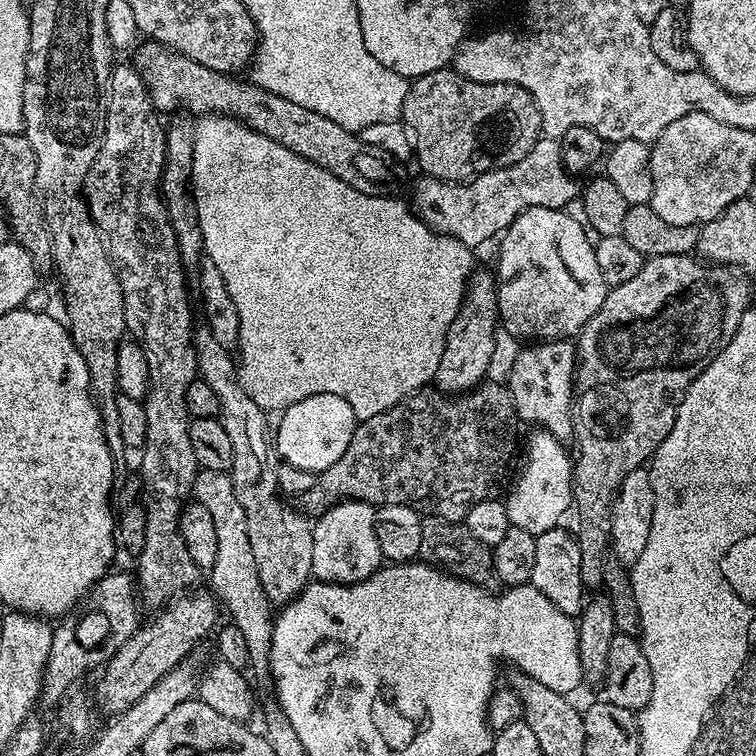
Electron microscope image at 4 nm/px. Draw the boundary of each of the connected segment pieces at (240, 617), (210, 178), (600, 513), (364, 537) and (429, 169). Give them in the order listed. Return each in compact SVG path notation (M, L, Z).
M201 469L197 471L195 482L193 484L193 499L200 505L206 507L213 519L214 530L217 531L217 557L214 560L214 566L209 569L210 585L213 595L219 600L219 603L224 606L229 614L228 618L231 623L238 626L238 630L242 632L242 636L246 640L246 648L248 654L249 671L253 681L259 688L268 689L271 687L271 664L269 662L270 646L273 638L273 622L274 616L272 606L265 596L261 588L261 582L256 570L256 561L252 555L252 548L247 533L247 523L245 513L236 497L234 486L231 478L227 473L218 471L206 471Z
M201 116L195 121L195 126L190 191L196 201L198 222L204 235L204 256L218 266L238 310L240 325L236 348L240 352L239 380L250 398L264 413L279 414L285 408L294 406L294 402L302 402L302 398L310 398L314 394L338 394L338 398L346 398L346 402L350 402L357 421L362 421L390 410L390 406L399 400L431 385L444 353L450 322L454 322L458 314L460 304L464 301L464 292L468 289L468 278L474 271L473 249L446 234L434 231L407 203L404 205L402 201L395 200L392 194L362 194L362 190L346 186L342 178L334 178L334 174L322 170L322 166L314 166L314 162L294 154L294 150L286 150L286 146L278 146L278 142L266 138L266 134L258 134L232 116Z
M692 254L653 256L645 259L642 270L638 270L630 282L609 288L598 314L594 314L594 318L580 329L575 341L576 375L572 386L571 439L576 440L577 452L572 504L575 511L580 511L576 516L574 535L578 554L582 554L585 589L596 590L604 583L604 571L610 561L612 546L612 507L626 476L651 461L666 434L670 434L678 406L682 406L682 398L686 398L686 390L690 390L694 378L698 378L698 374L718 358L730 338L734 338L742 322L742 314L750 307L751 287L753 285L743 271L726 264L705 262Z
M341 500L330 510L315 517L314 523L311 525L313 534L312 576L317 581L326 584L357 584L374 575L382 567L378 534L376 533L377 523L377 509L361 500Z
M441 70L415 77L408 85L402 120L410 133L414 160L420 163L419 171L425 176L449 182L467 182L495 168L508 168L514 162L526 158L526 154L530 154L542 136L540 111L534 98L522 86L506 82L470 82L455 70Z

